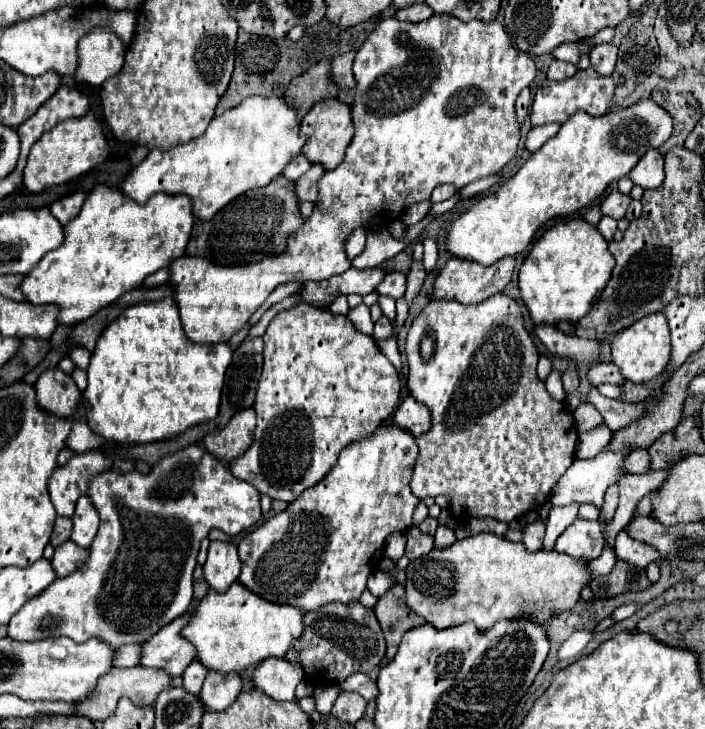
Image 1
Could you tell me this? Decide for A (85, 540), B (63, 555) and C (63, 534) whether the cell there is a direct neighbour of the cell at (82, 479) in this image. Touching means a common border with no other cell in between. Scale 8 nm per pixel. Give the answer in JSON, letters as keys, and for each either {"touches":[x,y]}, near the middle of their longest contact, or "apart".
{"A":{"touches":[76,504]},"B":"apart","C":{"touches":[64,515]}}

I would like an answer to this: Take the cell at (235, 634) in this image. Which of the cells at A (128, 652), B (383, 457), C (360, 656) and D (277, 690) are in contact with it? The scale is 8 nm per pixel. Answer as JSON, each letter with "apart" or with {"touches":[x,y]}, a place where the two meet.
{"A":"apart","B":{"touches":[268,600]},"C":{"touches":[297,637]},"D":{"touches":[267,657]}}

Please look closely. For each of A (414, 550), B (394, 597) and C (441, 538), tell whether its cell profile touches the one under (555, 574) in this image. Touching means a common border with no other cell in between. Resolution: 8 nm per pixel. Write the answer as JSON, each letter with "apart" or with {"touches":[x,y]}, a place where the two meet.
{"A":{"touches":[422,555]},"B":{"touches":[410,608]},"C":{"touches":[445,545]}}

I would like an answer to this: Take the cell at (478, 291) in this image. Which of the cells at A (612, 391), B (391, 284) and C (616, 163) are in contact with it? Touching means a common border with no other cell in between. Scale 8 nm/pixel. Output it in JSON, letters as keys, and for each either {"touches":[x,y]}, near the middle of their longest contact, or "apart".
{"A":"apart","B":"apart","C":{"touches":[481,264]}}

